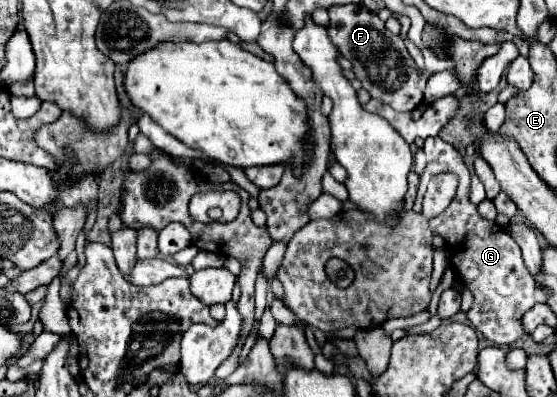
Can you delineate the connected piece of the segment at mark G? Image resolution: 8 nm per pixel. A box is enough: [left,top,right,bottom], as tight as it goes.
[413,137,535,345]

